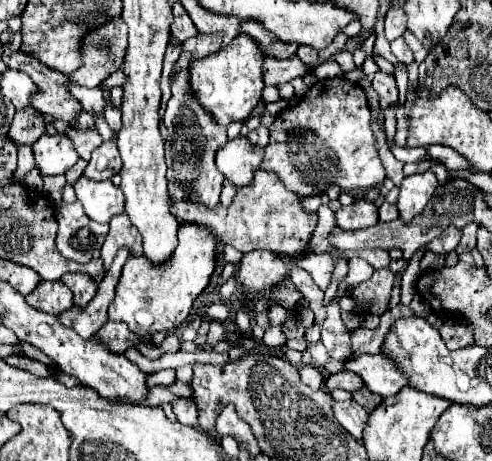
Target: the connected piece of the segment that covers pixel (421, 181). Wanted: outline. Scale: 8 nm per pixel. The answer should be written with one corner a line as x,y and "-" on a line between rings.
420,171
410,177
404,177
400,195
396,201
400,219
404,223
410,223
410,219
414,219
418,213
422,213
426,203
432,199
436,187
438,187
438,179
432,171

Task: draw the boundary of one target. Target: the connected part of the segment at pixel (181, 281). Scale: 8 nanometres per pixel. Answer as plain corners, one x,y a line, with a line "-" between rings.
180,223
178,245
166,263
150,263
146,255
130,255
116,285
116,297
108,307
112,321
124,321
136,335
172,331
186,323
194,299
208,287
216,267
216,237
196,223

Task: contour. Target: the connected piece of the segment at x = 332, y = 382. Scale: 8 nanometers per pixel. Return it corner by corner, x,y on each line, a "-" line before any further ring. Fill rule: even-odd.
338,371
334,375
328,375
324,381
328,391
334,389
344,389
344,391
356,391
362,387
362,379
358,375
354,375
352,371

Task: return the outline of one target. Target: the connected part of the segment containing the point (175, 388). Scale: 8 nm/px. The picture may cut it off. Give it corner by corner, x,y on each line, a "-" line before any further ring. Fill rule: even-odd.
174,381
172,385
168,385
168,389
176,395
176,397
182,397
182,399
190,399
192,397
192,387
188,383
182,383
182,381

